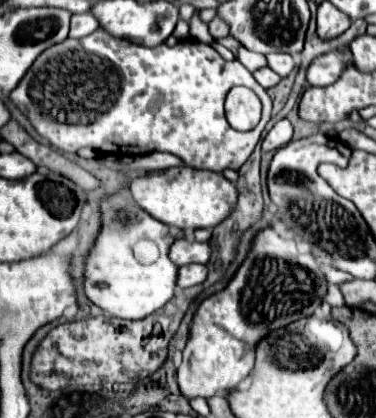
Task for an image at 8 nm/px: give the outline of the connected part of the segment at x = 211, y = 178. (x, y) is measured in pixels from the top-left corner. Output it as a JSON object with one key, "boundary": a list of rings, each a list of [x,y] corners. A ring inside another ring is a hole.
{"boundary":[[[190,166],[184,168],[168,168],[156,170],[154,174],[144,174],[130,184],[134,202],[146,210],[152,218],[160,220],[162,224],[176,226],[180,230],[186,228],[214,228],[230,210],[234,210],[234,202],[238,202],[238,192],[234,184],[218,172],[210,170],[196,170]]]}

